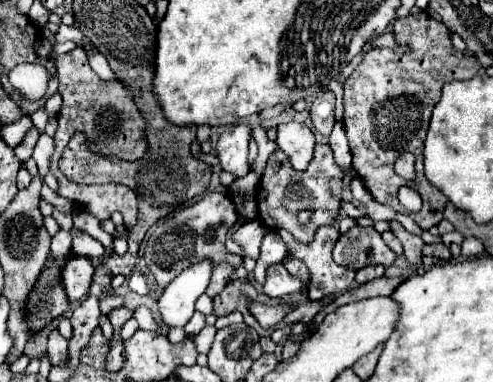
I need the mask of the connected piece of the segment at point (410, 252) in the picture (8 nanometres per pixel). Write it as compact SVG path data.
M391 220L389 222L389 230L401 240L403 244L403 250L405 250L405 256L411 264L421 264L421 250L423 250L423 240L415 234L409 234L397 220Z

